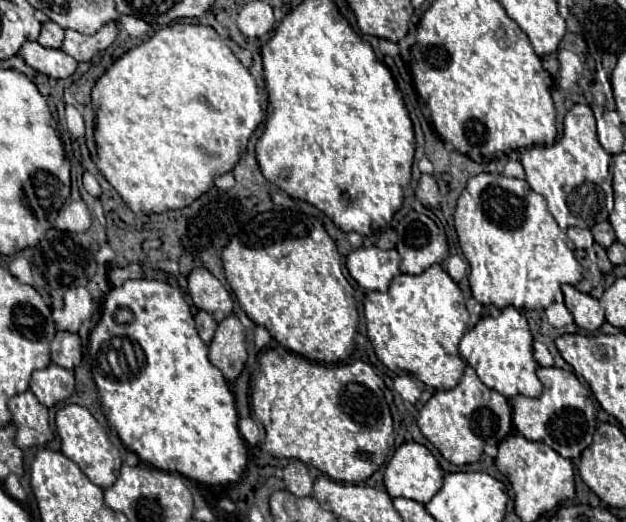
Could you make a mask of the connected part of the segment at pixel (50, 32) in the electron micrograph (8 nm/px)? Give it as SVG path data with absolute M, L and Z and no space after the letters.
M46 21L42 25L42 31L40 31L40 37L38 37L38 43L42 47L52 47L52 49L60 49L64 41L64 29L60 25L56 25L54 21Z

